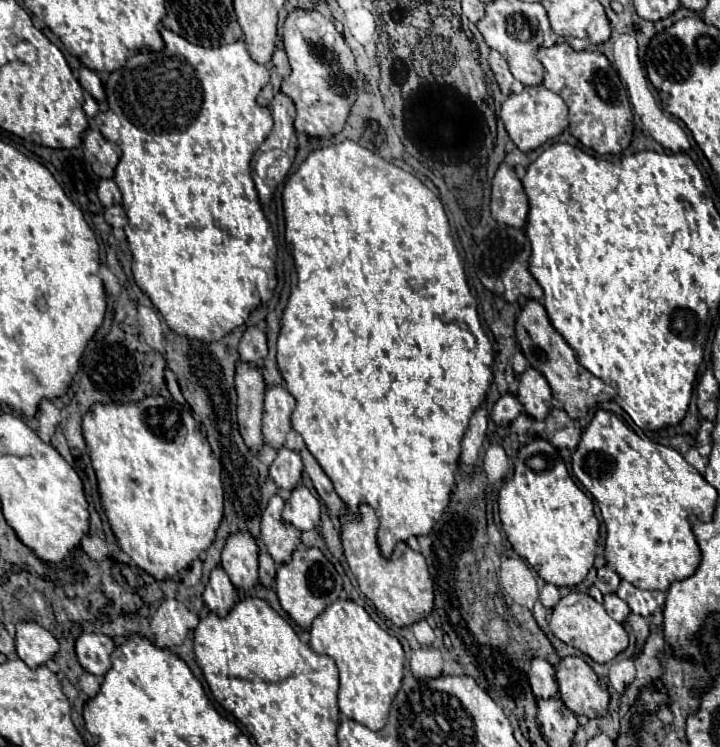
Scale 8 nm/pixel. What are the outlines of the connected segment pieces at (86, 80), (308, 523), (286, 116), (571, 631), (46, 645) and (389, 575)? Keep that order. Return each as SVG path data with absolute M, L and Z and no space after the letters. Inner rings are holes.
M82 66L78 80L80 80L82 88L94 96L96 102L104 102L106 100L106 92L104 92L102 80L100 80L100 76L96 76L96 72L92 72L86 66Z
M296 486L286 498L282 518L296 530L312 530L320 524L320 502L306 486Z
M278 92L270 104L270 110L272 110L272 118L274 118L274 128L268 134L268 138L264 140L264 144L260 146L260 150L266 152L266 150L278 148L278 150L286 152L292 162L294 152L296 152L296 130L294 130L296 108L288 96Z
M570 592L552 608L550 630L564 644L588 654L594 662L610 662L628 646L628 634L626 634L624 626L620 622L612 620L606 614L604 606L598 604L592 596L588 596L584 592Z
M36 622L16 624L16 652L30 666L42 666L58 652L58 640Z
M362 506L360 516L346 514L342 520L342 548L350 570L354 572L360 590L374 602L374 606L396 626L412 626L418 620L430 616L434 608L434 588L428 574L428 564L420 552L408 548L408 544L396 544L390 558L380 554L376 542L376 514L372 508Z

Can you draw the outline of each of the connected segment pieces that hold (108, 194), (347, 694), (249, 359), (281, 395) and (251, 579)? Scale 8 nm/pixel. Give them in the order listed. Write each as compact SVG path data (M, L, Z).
M100 180L98 184L98 198L104 206L114 206L122 202L122 194L114 180Z
M336 600L312 622L310 648L316 654L334 658L340 670L340 712L370 730L382 730L388 722L392 700L396 698L404 678L402 644L382 630L362 606L352 600Z
M248 328L240 340L240 358L244 364L262 368L262 360L268 354L266 348L266 334L258 328Z
M268 386L264 396L264 420L262 434L266 444L280 448L284 446L286 434L292 430L290 416L296 408L296 398L284 386Z
M232 534L226 540L222 568L234 588L254 588L258 584L258 546L250 534Z

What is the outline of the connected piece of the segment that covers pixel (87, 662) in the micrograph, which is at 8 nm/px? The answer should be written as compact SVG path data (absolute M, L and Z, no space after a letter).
M80 634L76 640L76 656L82 668L94 676L104 676L110 670L110 654L116 644L104 634Z

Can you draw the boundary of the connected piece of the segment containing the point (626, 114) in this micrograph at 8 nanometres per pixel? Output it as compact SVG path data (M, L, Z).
M566 42L540 48L538 58L546 70L542 84L548 90L560 94L568 106L572 136L576 136L586 148L592 148L598 154L620 154L632 142L634 116L628 92L608 58L598 50L576 52Z

